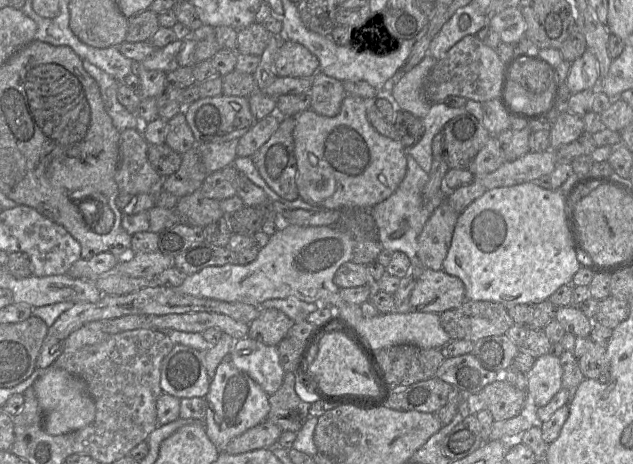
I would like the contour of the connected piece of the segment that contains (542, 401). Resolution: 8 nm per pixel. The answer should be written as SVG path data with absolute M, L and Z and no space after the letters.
M545 354L536 358L527 375L527 393L532 408L545 406L563 388L560 358Z

